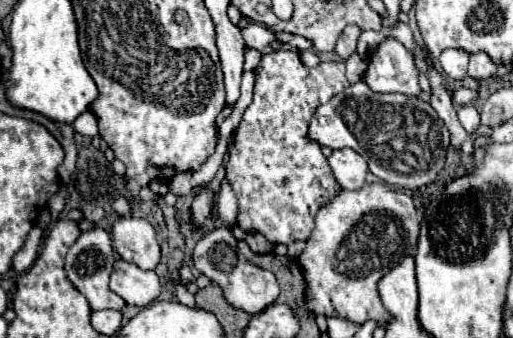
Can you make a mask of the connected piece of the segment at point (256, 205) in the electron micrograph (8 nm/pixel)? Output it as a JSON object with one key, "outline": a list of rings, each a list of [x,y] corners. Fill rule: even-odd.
{"outline":[[[298,53],[264,55],[254,69],[254,101],[244,111],[226,163],[226,179],[238,197],[238,225],[244,231],[260,231],[268,241],[282,245],[306,241],[314,229],[314,215],[318,209],[340,193],[340,185],[336,183],[318,143],[310,143],[310,139],[306,139],[306,123],[310,123],[310,115],[314,115],[318,105],[330,101],[350,85],[345,72],[343,61],[320,63],[318,67],[308,69],[298,61]]]}

